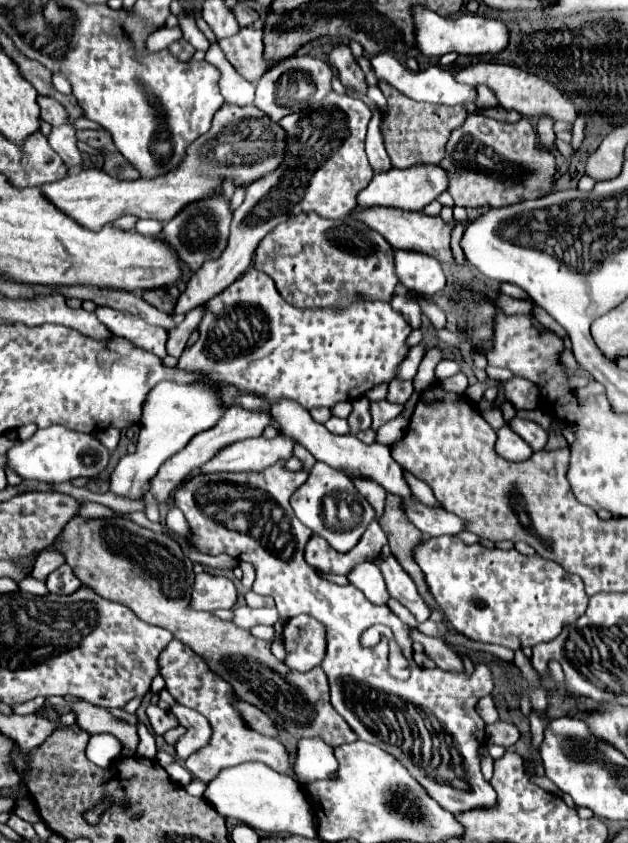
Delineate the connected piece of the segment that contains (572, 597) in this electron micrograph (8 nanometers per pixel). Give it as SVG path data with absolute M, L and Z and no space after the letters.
M457 536L425 538L413 548L413 560L425 574L425 582L435 602L441 606L445 620L461 634L471 640L507 646L511 650L535 646L545 640L553 640L563 626L575 622L587 608L587 594L583 590L581 578L569 574L557 562L541 556L525 556L515 548L505 552L499 548L485 548L481 544L467 546Z

